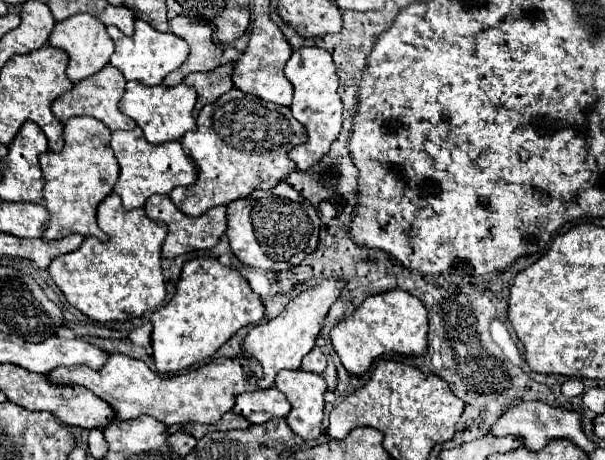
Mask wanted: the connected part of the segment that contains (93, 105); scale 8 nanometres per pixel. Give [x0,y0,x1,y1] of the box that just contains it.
[53,65,137,131]

